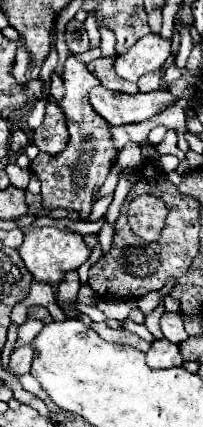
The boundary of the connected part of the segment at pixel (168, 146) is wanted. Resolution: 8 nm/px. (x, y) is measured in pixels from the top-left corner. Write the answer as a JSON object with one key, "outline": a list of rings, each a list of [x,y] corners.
{"outline":[[[168,129],[168,131],[166,131],[166,137],[162,139],[162,143],[160,143],[160,145],[156,145],[156,151],[158,151],[158,155],[172,154],[178,157],[180,161],[184,160],[186,155],[183,151],[178,149],[178,145],[176,145],[176,139],[178,139],[176,131]]]}

